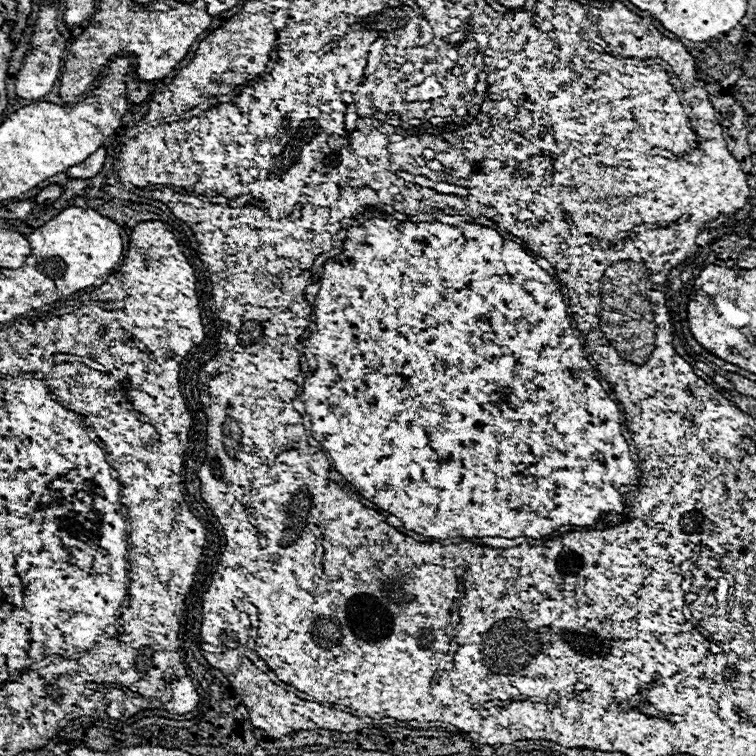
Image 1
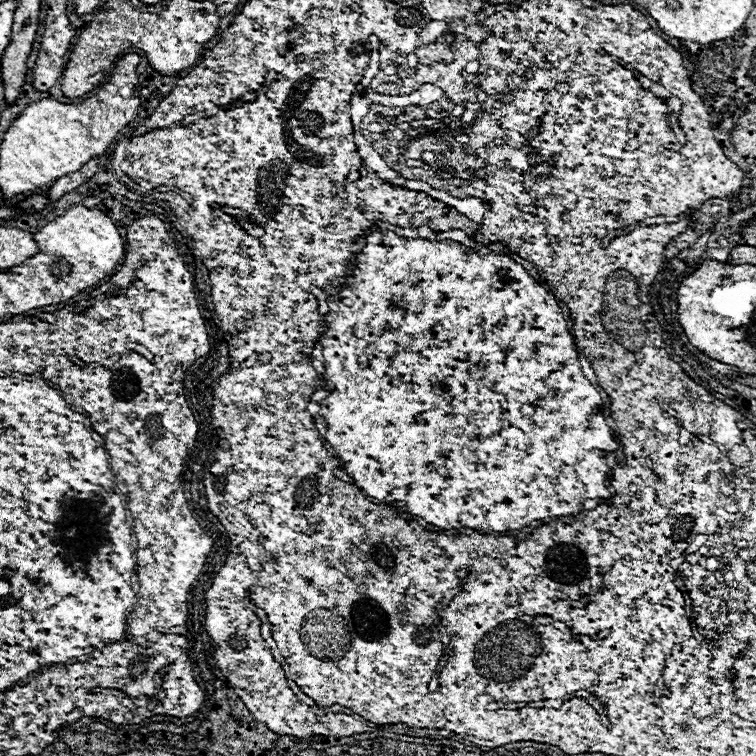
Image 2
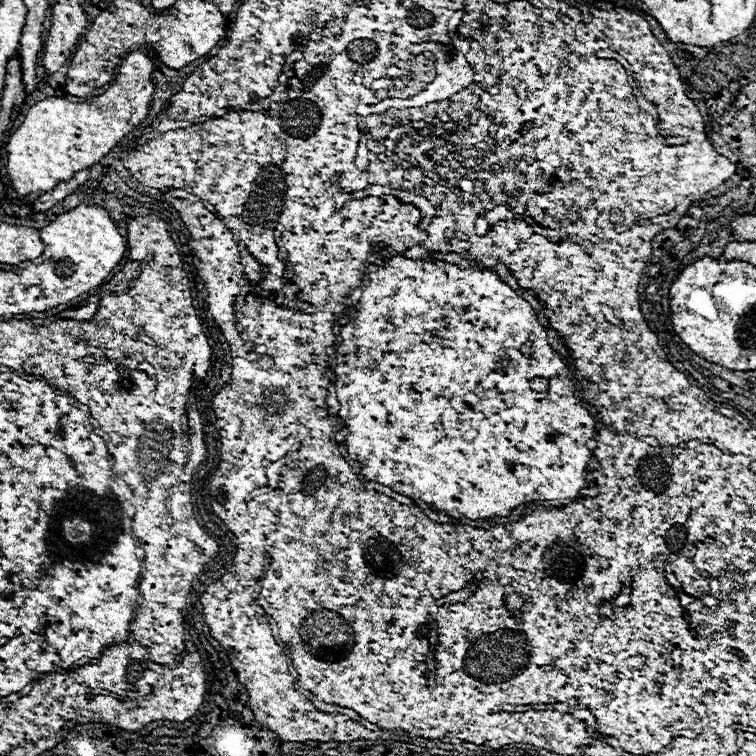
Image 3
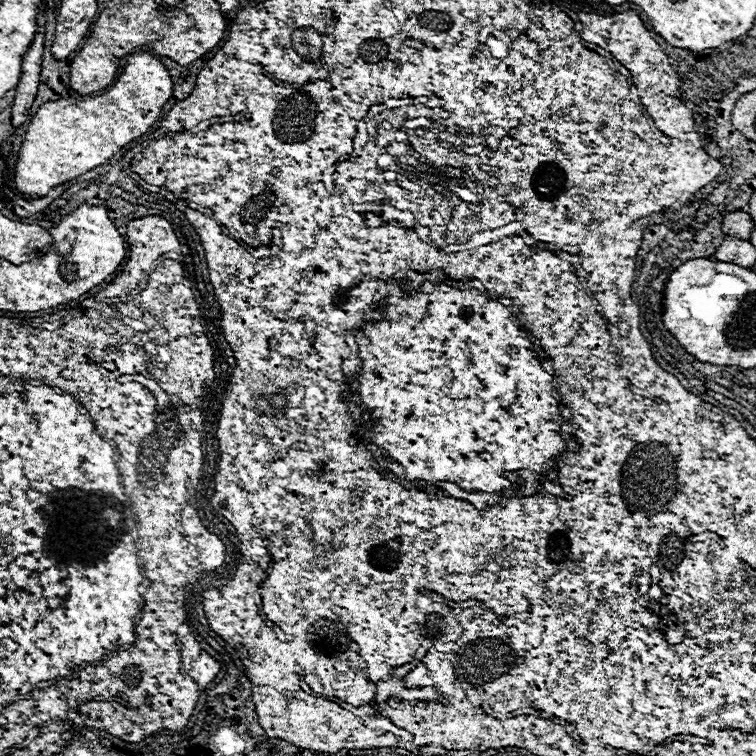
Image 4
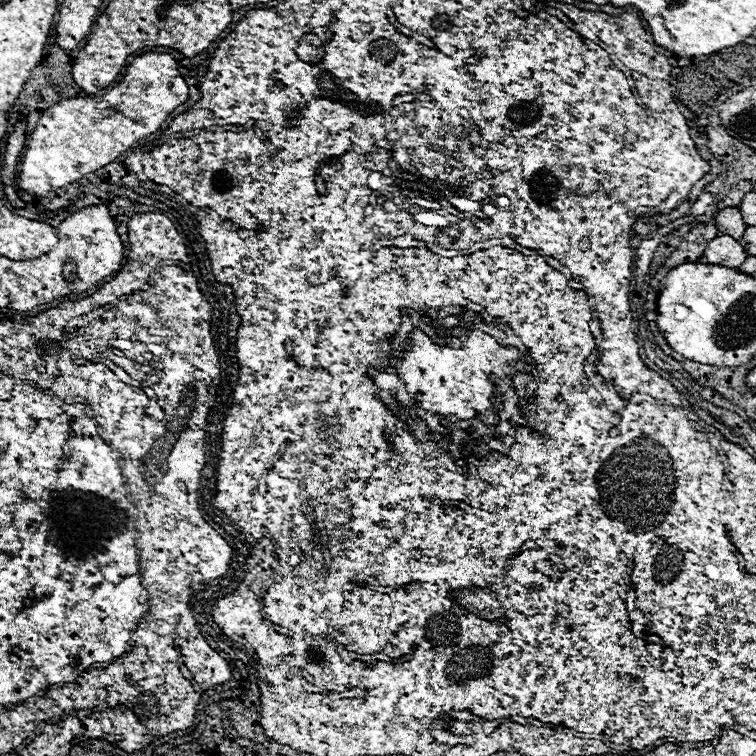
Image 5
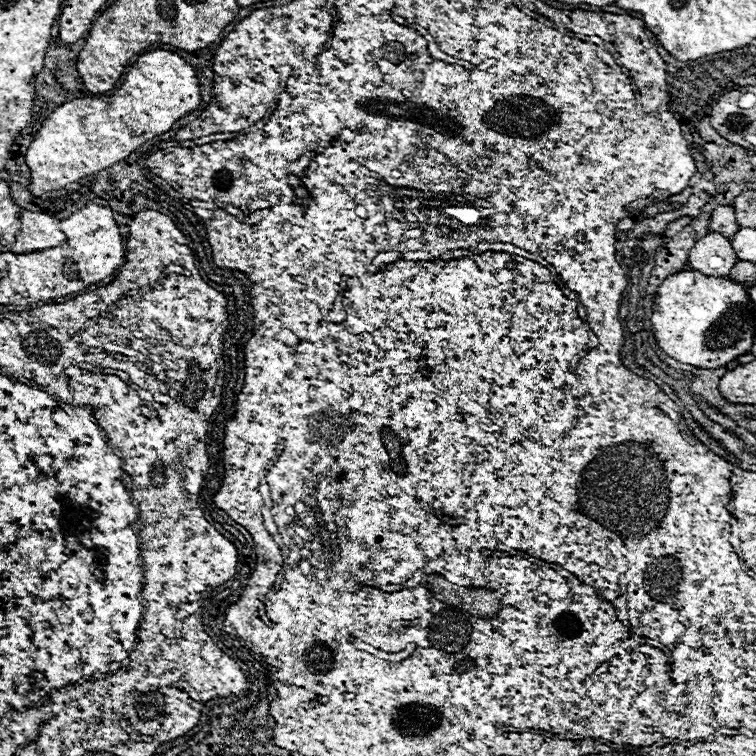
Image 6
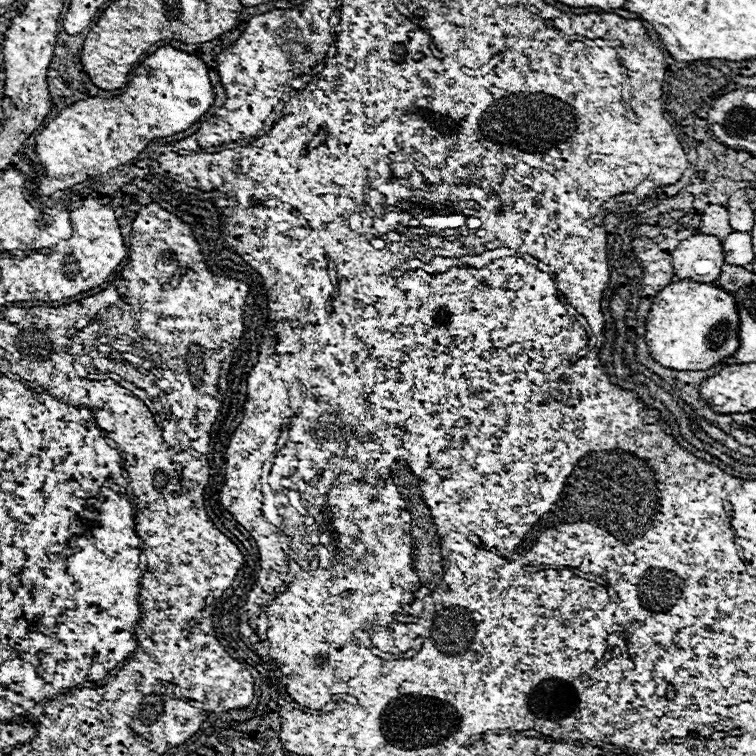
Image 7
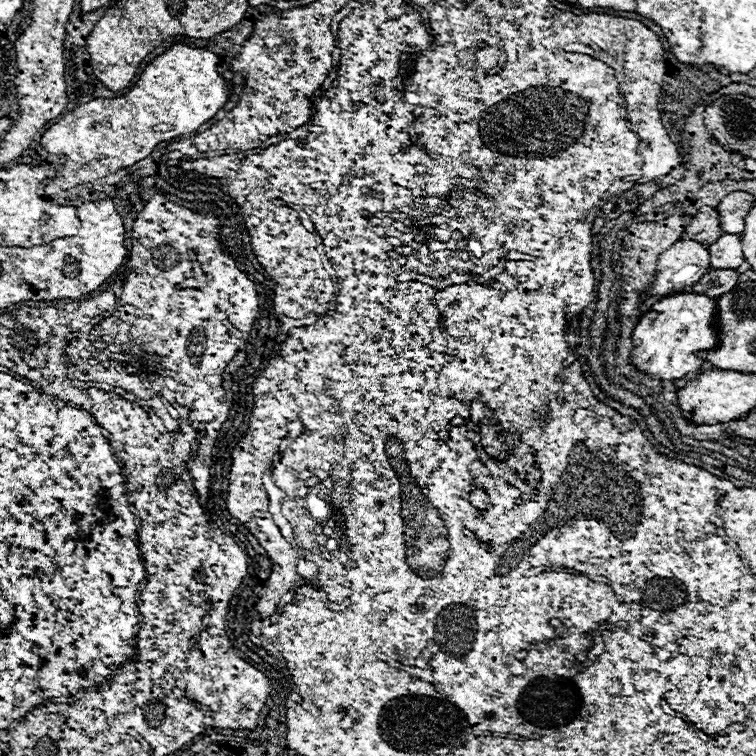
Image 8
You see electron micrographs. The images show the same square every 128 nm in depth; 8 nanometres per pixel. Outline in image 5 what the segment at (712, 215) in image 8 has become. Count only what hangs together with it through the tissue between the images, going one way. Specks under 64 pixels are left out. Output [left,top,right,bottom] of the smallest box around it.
[716,208,748,240]

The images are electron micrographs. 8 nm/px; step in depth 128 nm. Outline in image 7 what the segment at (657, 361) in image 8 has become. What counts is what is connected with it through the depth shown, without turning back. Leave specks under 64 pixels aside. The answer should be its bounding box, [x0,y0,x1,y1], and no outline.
[646,280,740,370]

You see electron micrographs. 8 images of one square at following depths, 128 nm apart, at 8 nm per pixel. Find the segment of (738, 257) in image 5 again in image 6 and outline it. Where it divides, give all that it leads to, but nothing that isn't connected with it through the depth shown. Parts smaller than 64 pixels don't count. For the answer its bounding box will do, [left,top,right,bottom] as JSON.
[688,232,738,276]

